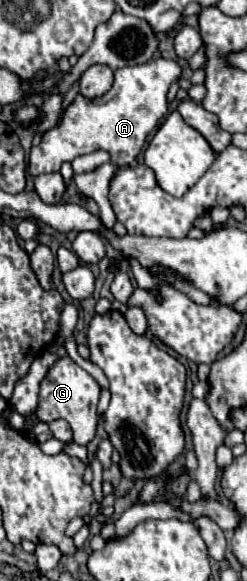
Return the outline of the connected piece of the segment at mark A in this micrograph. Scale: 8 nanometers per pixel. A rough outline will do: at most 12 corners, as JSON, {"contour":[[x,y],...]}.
{"contour":[[175,60],[115,70],[31,148],[31,176],[109,152],[135,162],[169,112]]}

